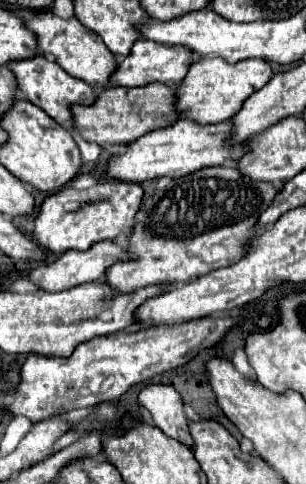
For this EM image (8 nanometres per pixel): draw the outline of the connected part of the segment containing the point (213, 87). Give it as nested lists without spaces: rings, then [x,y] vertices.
[[[205,56],[191,62],[187,76],[175,90],[175,110],[181,118],[195,120],[199,124],[217,124],[231,118],[253,92],[263,88],[273,76],[271,66],[265,60],[241,60],[239,64],[227,64],[223,58]]]

